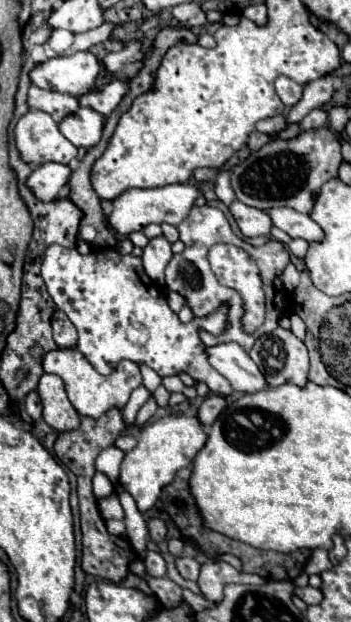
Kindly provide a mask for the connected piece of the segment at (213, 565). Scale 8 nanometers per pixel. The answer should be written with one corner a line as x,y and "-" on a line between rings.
205,562
201,566
201,574
199,574
199,588
203,592
203,596
209,602
221,602
223,600
223,586
229,582
237,582
237,584
261,584
265,582
259,576
251,576
245,572
235,570
233,566
229,566
227,562

